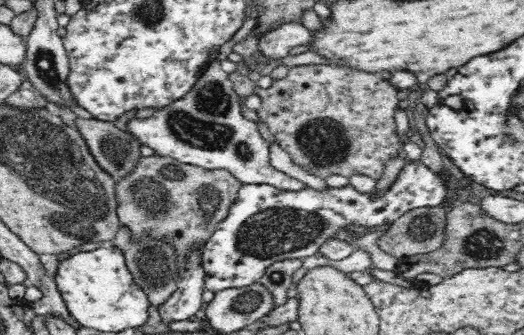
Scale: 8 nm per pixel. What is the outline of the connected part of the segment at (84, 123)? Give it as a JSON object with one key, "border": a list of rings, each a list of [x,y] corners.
{"border":[[[76,117],[74,125],[83,137],[90,155],[98,163],[98,167],[102,168],[102,172],[106,172],[115,183],[122,182],[130,173],[135,171],[143,156],[140,150],[142,149],[140,140],[133,133],[119,129],[109,121],[100,121],[94,118]]]}

